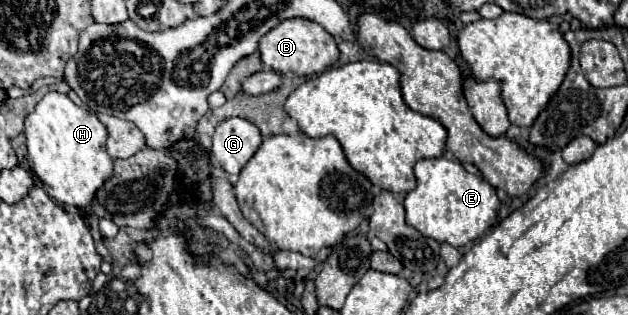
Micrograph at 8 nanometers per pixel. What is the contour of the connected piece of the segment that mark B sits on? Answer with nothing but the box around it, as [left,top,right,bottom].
[259,19,339,77]

